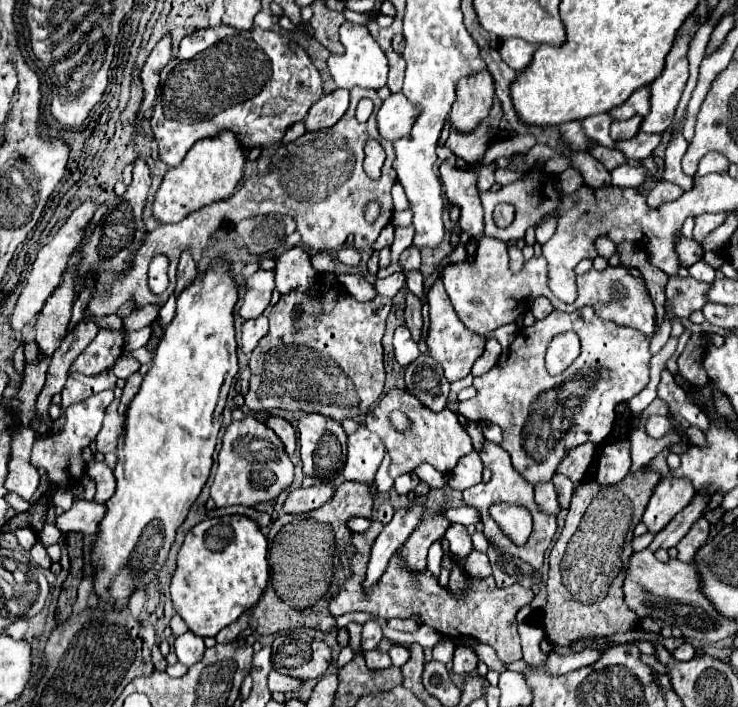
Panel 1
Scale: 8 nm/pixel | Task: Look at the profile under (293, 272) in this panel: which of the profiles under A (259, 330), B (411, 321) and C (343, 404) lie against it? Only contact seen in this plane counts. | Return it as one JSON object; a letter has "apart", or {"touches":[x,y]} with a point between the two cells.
{"A":"apart","B":"apart","C":{"touches":[293,290]}}

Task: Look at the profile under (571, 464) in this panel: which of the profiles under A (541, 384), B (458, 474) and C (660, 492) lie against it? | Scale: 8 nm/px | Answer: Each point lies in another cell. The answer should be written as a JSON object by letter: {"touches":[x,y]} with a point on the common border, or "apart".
{"A":{"touches":[573,448]},"B":"apart","C":"apart"}

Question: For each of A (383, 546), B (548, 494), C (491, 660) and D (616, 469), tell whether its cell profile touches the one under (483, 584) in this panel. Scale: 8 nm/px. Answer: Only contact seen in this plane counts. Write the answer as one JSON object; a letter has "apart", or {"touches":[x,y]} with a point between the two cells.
{"A":{"touches":[368,561]},"B":"apart","C":{"touches":[492,648]},"D":"apart"}

